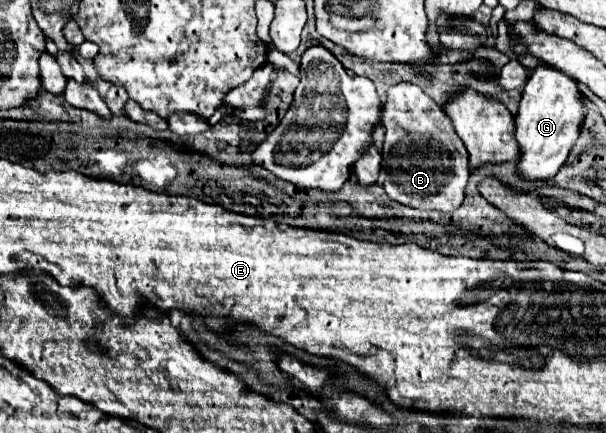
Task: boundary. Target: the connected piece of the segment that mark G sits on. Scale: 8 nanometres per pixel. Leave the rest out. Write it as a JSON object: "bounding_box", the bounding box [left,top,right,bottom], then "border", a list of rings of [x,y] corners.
{"bounding_box":[515,64,585,178],"border":[[[541,64],[531,72],[529,80],[523,86],[521,106],[515,116],[515,136],[521,146],[519,174],[523,178],[551,178],[565,164],[575,140],[581,134],[581,126],[585,120],[585,108],[581,98],[583,94],[579,92],[577,80],[555,70],[553,66]]]}

